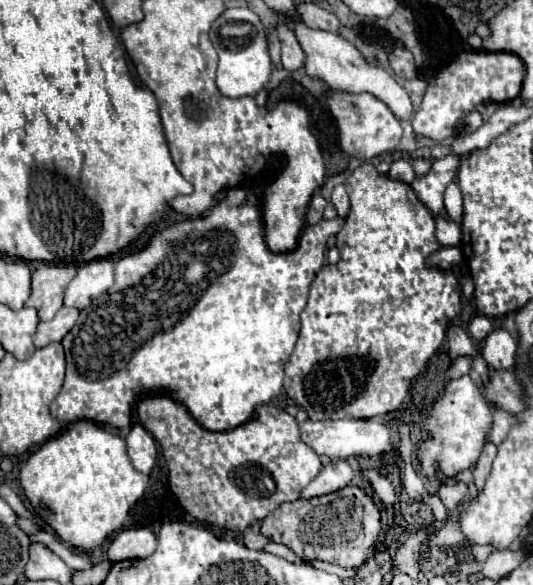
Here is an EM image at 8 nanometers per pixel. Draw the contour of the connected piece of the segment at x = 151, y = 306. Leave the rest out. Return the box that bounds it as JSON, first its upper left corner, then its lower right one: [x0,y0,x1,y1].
[51,201,345,437]

